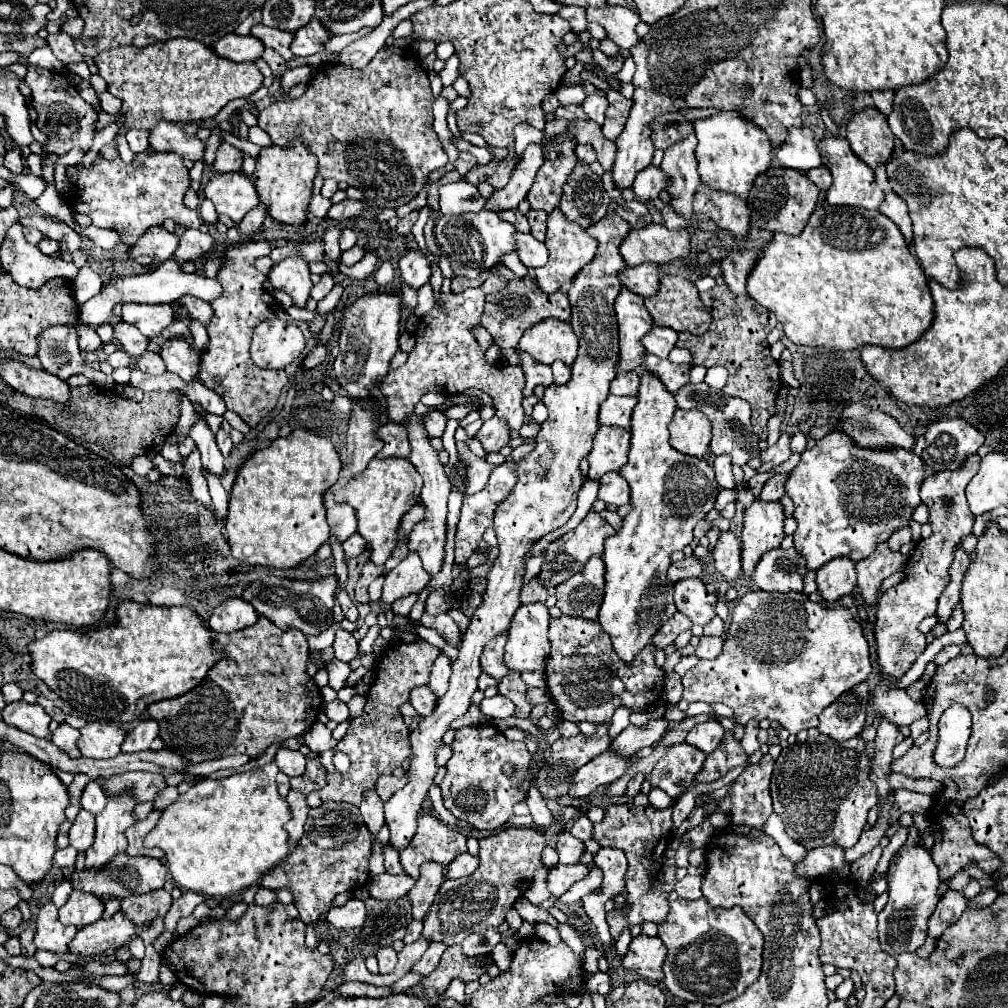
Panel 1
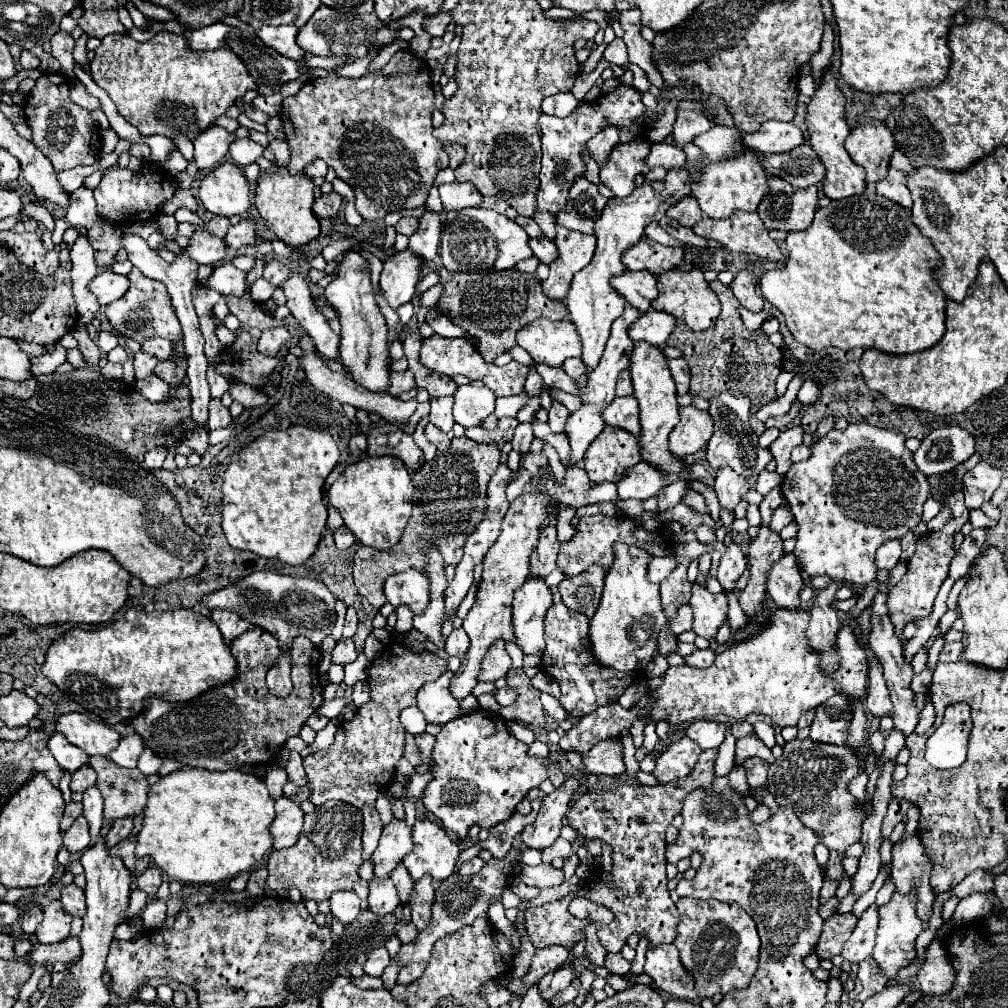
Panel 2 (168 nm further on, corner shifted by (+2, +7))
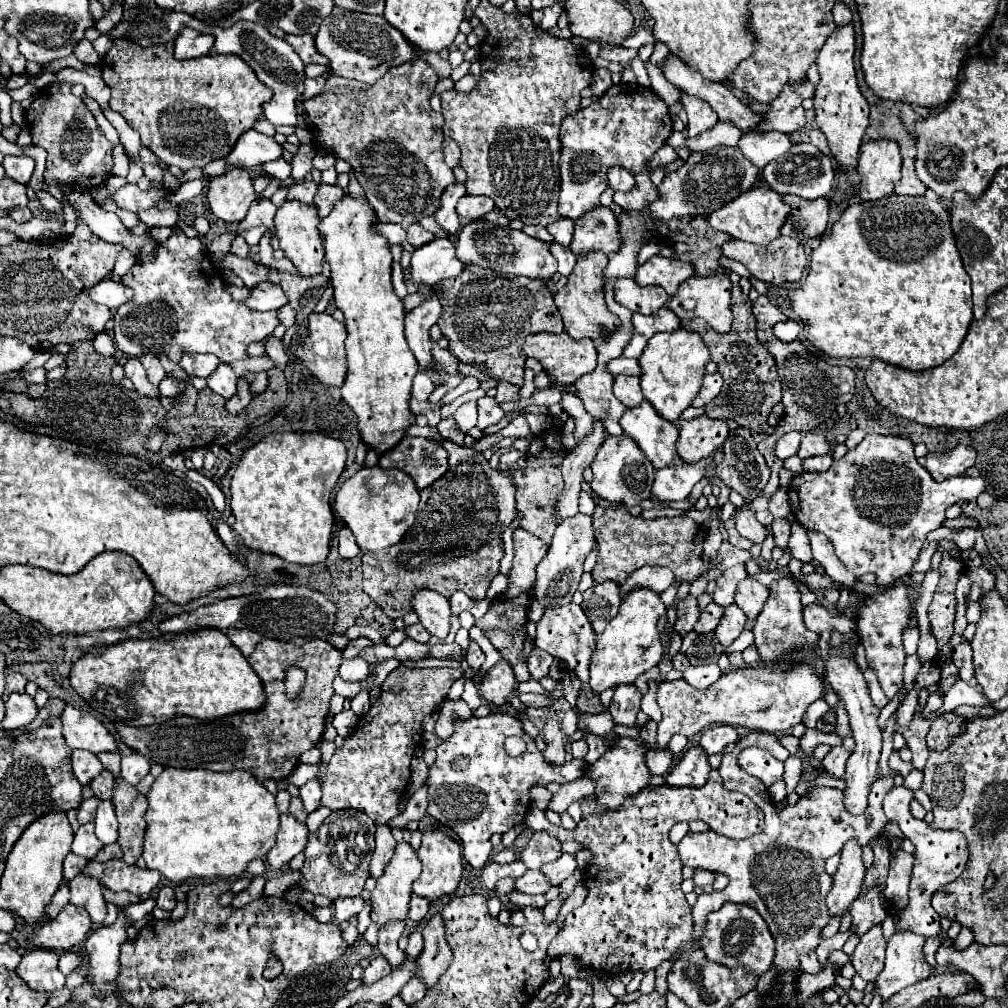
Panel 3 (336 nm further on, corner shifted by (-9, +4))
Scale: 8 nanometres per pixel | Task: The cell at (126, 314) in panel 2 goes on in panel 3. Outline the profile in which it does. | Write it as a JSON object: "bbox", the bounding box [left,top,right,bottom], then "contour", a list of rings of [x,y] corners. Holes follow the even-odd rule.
{"bbox":[113,230,279,364],"contour":[[[183,230],[173,232],[167,242],[157,244],[153,254],[137,258],[135,266],[121,278],[121,284],[133,288],[133,296],[129,302],[121,304],[115,310],[113,322],[113,334],[115,344],[121,352],[129,356],[141,358],[143,354],[165,354],[171,362],[179,364],[183,354],[195,354],[195,352],[211,352],[221,358],[221,362],[231,364],[233,360],[247,358],[247,344],[261,342],[269,338],[279,324],[277,312],[255,312],[247,308],[245,302],[233,300],[233,296],[227,292],[227,282],[223,280],[221,272],[215,268],[211,258],[205,252],[205,246],[199,238],[187,238]]]}

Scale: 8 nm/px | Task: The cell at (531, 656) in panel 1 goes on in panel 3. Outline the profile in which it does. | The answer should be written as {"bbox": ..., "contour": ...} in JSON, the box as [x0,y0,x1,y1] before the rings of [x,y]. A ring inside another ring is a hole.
{"bbox":[535,514,595,606],"contour":[[[577,514],[567,522],[559,524],[549,546],[547,556],[537,564],[537,584],[535,584],[535,598],[545,606],[561,606],[569,604],[571,596],[577,592],[579,580],[583,576],[583,562],[587,554],[595,548],[595,536],[591,526],[591,516]]]}

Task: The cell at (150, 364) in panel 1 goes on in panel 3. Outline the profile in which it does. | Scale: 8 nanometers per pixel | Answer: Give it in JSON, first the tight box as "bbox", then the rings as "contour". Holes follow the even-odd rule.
{"bbox":[141,354,167,386],"contour":[[[145,354],[145,356],[141,356],[141,364],[143,364],[145,370],[147,370],[147,378],[149,378],[149,382],[155,384],[155,386],[167,376],[165,370],[163,370],[163,366],[161,366],[161,362],[159,362],[159,358],[153,356],[153,354]]]}

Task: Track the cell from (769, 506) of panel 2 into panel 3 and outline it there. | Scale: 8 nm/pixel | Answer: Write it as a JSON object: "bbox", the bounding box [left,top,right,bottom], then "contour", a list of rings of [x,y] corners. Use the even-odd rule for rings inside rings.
{"bbox":[771,520,791,548],"contour":[[[775,520],[771,524],[771,530],[773,530],[773,536],[775,536],[775,546],[777,548],[787,548],[787,542],[789,542],[789,536],[791,536],[791,526],[787,520]]]}

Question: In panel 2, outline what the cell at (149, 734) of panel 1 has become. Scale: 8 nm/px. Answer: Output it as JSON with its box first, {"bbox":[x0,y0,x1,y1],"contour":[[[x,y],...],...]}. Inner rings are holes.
{"bbox":[108,733,144,767],"contour":[[[130,733],[126,737],[120,739],[120,745],[108,755],[114,763],[118,763],[120,767],[136,767],[138,763],[138,755],[144,749],[144,739],[138,733]]]}

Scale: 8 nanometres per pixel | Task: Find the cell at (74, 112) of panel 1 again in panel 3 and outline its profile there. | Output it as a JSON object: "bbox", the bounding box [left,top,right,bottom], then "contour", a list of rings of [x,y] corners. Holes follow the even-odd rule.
{"bbox":[25,82,113,188],"contour":[[[53,82],[39,90],[25,114],[33,144],[47,150],[47,184],[69,184],[79,188],[99,188],[107,182],[113,168],[113,144],[101,132],[95,116],[81,98],[71,94],[71,84]]]}

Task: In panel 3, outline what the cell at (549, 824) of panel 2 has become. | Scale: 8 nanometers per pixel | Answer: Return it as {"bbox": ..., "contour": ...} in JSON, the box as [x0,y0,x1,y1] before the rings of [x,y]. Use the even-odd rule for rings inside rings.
{"bbox":[519,832,561,870],"contour":[[[535,832],[519,858],[527,868],[539,870],[543,864],[555,862],[559,856],[561,856],[559,840],[551,838],[547,832]]]}

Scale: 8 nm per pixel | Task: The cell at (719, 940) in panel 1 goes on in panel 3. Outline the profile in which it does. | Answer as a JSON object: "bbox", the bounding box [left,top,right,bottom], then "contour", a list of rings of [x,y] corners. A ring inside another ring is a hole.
{"bbox":[699,902,775,976],"contour":[[[725,902],[721,910],[709,914],[707,930],[699,940],[699,944],[701,950],[707,954],[707,958],[711,958],[713,962],[719,962],[729,968],[743,966],[755,976],[761,976],[771,966],[775,954],[775,940],[765,920],[759,916],[759,912],[751,906],[733,904],[733,902]]]}

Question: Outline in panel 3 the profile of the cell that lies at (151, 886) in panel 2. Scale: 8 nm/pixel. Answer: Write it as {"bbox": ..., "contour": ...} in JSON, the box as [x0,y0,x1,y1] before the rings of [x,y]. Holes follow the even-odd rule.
{"bbox":[157,886,177,912],"contour":[[[163,886],[161,892],[159,892],[159,896],[157,896],[157,908],[171,912],[175,908],[175,904],[177,904],[177,900],[175,900],[173,888],[171,886]]]}

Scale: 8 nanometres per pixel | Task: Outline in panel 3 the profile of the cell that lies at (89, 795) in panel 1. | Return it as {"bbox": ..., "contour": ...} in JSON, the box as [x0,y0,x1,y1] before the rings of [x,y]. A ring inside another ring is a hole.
{"bbox":[95,800,117,844],"contour":[[[103,800],[95,814],[95,834],[103,844],[113,844],[117,840],[117,818],[113,804]]]}

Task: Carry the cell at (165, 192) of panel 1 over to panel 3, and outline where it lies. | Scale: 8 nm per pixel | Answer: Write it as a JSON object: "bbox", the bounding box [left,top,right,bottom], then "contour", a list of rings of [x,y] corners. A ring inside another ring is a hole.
{"bbox":[113,184,163,212],"contour":[[[125,184],[121,190],[113,194],[113,200],[119,208],[129,212],[139,212],[145,208],[155,208],[157,202],[161,202],[163,190],[141,190],[139,186]]]}

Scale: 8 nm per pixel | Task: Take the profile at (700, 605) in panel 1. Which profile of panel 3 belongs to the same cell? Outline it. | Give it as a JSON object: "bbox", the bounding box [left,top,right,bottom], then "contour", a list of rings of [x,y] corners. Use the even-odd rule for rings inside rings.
{"bbox":[715,604,747,646],"contour":[[[735,604],[727,606],[725,614],[723,614],[723,622],[715,630],[715,638],[723,646],[731,646],[733,640],[745,630],[745,622],[747,622],[747,618],[745,618],[743,610],[739,610]]]}

